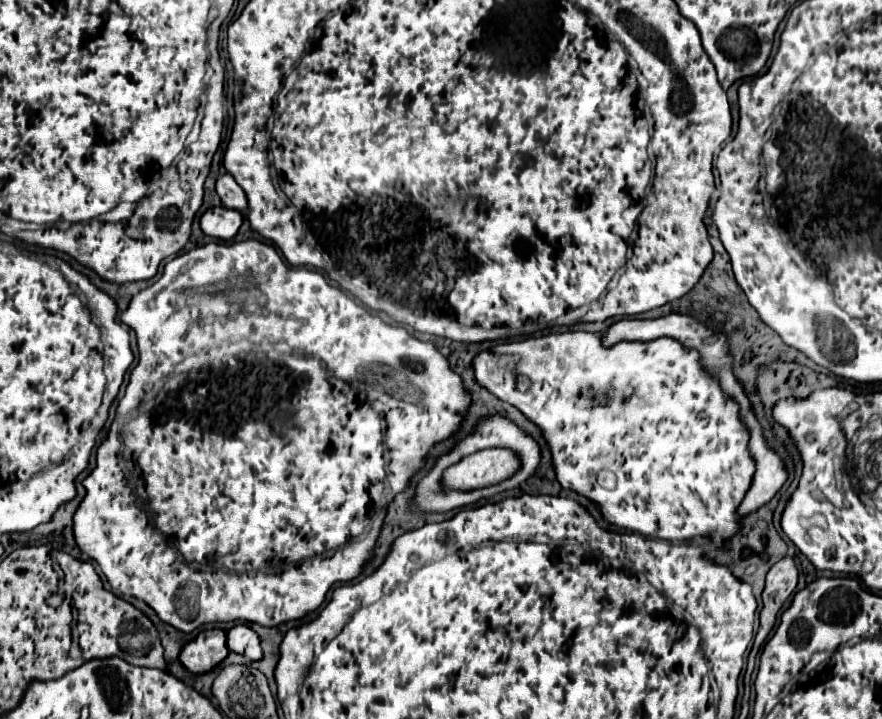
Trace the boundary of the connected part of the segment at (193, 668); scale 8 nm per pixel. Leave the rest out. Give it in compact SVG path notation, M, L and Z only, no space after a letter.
M210 628L198 632L198 636L182 648L180 660L190 672L202 674L220 664L226 654L226 632L220 628Z

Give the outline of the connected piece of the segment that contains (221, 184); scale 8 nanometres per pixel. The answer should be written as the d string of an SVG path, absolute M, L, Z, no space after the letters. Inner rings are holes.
M224 174L216 180L216 192L222 198L222 204L226 208L234 208L240 212L244 212L248 208L246 194L242 192L242 188L236 184L236 180L230 174Z

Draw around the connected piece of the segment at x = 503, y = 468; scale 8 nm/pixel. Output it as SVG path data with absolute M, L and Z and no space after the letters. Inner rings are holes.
M508 448L478 450L446 468L440 480L440 488L470 492L478 488L496 486L508 480L508 476L514 476L520 464L522 462L514 450Z

